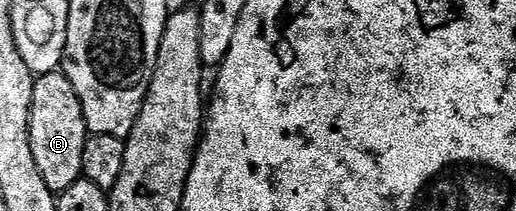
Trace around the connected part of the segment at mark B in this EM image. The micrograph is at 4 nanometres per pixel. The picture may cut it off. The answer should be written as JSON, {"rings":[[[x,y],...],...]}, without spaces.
{"rings":[[[60,70],[41,75],[35,81],[30,97],[32,97],[30,133],[34,158],[49,190],[59,194],[70,190],[70,186],[77,184],[84,176],[84,152],[90,139],[84,107],[76,87]]]}

